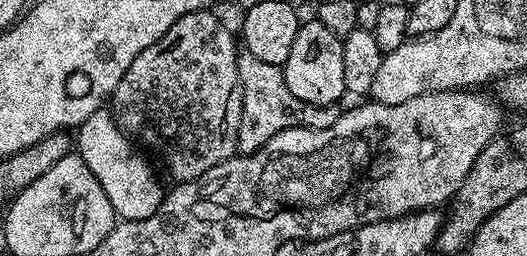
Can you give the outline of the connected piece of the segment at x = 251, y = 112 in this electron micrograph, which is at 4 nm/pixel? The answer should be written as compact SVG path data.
M241 50L237 53L237 69L241 83L241 121L237 131L237 152L252 154L275 134L288 128L326 128L337 121L337 104L304 104L287 90L285 73L271 62L259 62L255 54Z

